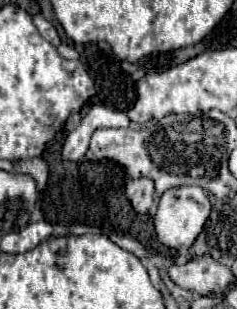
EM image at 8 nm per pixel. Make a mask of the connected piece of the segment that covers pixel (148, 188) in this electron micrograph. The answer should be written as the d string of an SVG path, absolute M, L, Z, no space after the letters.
M151 178L129 180L127 186L125 186L125 196L129 198L135 212L145 214L155 200L155 186L153 186Z

